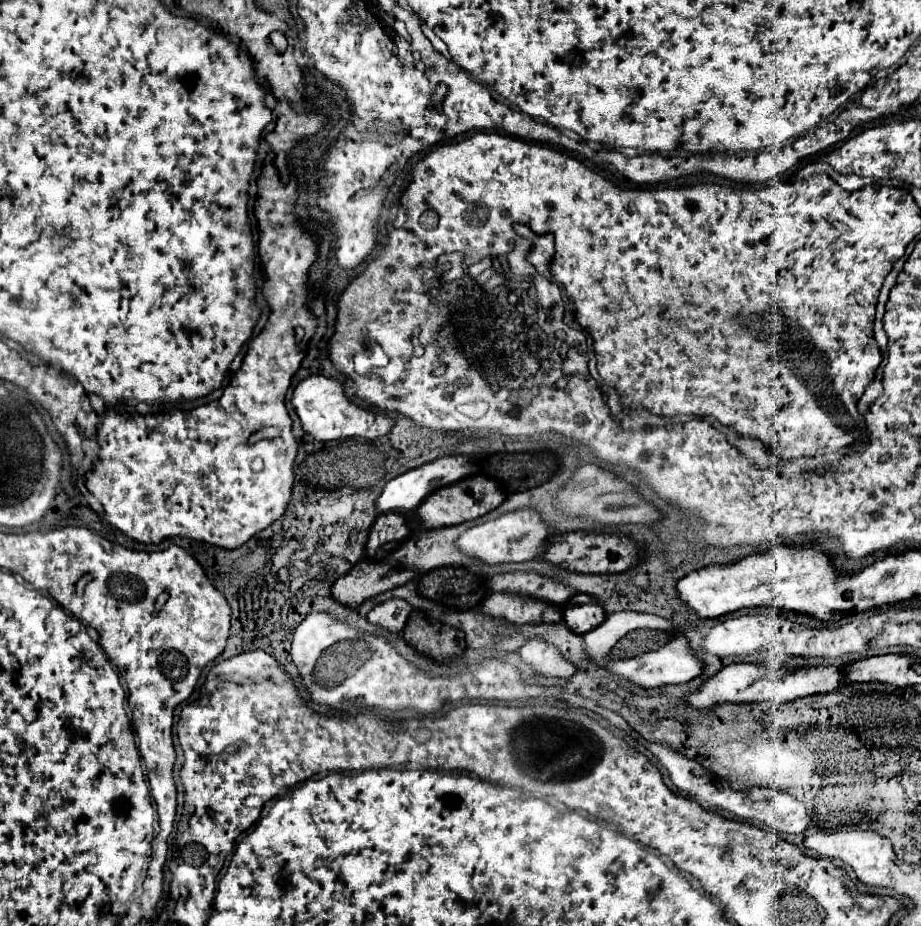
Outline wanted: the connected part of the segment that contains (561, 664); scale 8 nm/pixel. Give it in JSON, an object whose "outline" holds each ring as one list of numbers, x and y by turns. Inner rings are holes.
{"outline":[[528,640,522,648,520,648,520,658,524,664,528,664,534,674,538,676,546,676,546,678,572,678,572,674,576,672,576,668,572,664,568,664,562,654,540,640]]}

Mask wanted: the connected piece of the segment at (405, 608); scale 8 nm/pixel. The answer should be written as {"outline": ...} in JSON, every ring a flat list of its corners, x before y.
{"outline":[[388,600,378,604,370,614,368,614,368,622,374,626,380,626,388,632,400,632,404,628,404,622,410,614,410,606,404,600]]}

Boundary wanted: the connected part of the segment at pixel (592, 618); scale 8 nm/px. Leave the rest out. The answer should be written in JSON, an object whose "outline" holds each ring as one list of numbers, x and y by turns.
{"outline":[[574,594,572,598,568,598,568,602,562,604,564,622,572,632,584,634,584,632,596,628,598,624,602,624,604,610,600,610,600,608,602,606,592,596]]}

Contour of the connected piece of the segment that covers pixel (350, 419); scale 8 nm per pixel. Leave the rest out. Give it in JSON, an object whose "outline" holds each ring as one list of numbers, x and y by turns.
{"outline":[[312,376,312,378,302,380,292,392,292,406,302,422,304,432,322,442,342,440,342,438,352,438,352,436,378,438,378,436,388,434,392,428,392,420,388,416,360,410,344,396,340,382,324,378,324,376]]}

